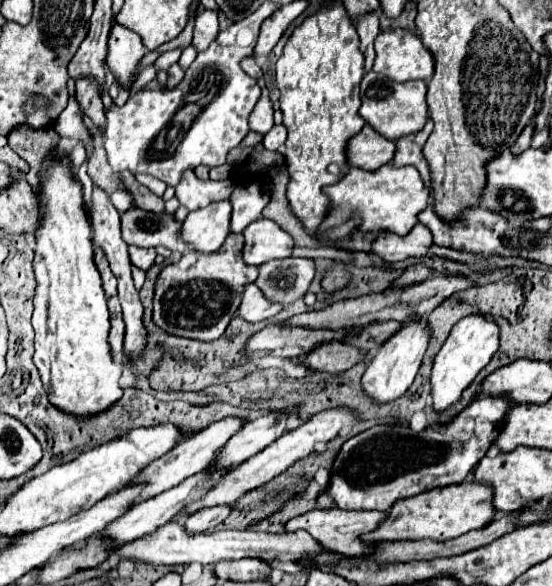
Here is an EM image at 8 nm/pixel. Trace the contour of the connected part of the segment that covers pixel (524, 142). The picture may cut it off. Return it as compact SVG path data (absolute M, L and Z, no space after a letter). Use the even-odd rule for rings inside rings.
M532 124L532 126L528 126L528 128L520 134L518 142L510 148L510 152L512 152L514 156L520 156L526 148L530 148L530 142L532 142L532 130L534 130L534 124Z

